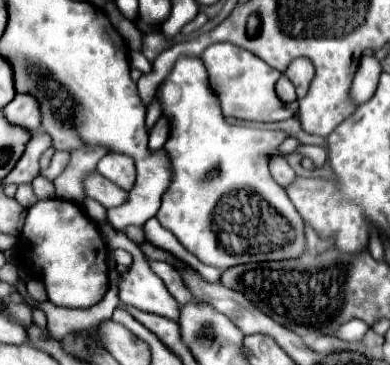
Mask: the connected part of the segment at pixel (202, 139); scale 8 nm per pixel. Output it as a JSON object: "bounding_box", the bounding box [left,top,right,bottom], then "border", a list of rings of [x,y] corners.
{"bounding_box":[157,57,305,269],"border":[[[179,57],[171,73],[157,89],[157,99],[163,115],[169,119],[171,133],[165,143],[165,151],[169,153],[175,171],[171,187],[165,191],[161,209],[157,211],[159,223],[169,229],[199,261],[217,269],[229,269],[233,265],[253,261],[297,259],[305,251],[305,223],[267,167],[271,157],[279,155],[277,147],[287,135],[281,131],[241,129],[227,123],[221,115],[219,101],[209,87],[207,71],[199,57]]]}

